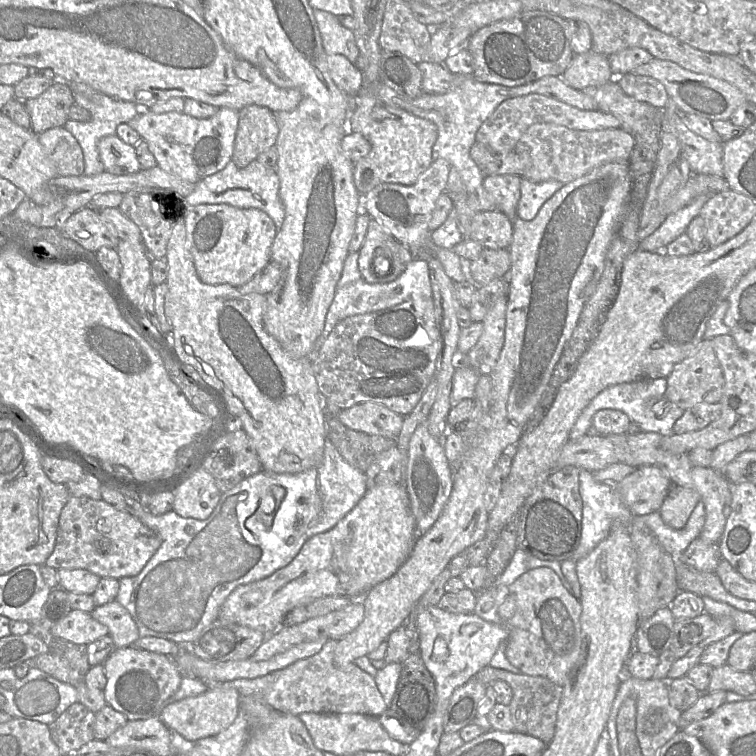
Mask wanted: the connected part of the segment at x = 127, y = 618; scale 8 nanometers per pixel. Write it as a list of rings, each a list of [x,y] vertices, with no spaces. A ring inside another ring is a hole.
[[[116,599],[95,607],[91,615],[108,628],[115,648],[134,646],[140,638],[138,627],[131,614]]]

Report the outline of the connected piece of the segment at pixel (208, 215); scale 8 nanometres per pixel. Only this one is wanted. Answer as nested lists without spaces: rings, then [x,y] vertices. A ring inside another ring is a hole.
[[[201,204],[187,207],[183,216],[188,249],[203,283],[239,287],[271,261],[271,247],[278,230],[264,211],[228,204]]]

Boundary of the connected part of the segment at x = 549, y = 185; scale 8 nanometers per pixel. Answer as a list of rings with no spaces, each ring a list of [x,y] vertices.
[[[521,178],[517,216],[525,221],[535,218],[542,205],[563,186],[555,180],[534,183]]]

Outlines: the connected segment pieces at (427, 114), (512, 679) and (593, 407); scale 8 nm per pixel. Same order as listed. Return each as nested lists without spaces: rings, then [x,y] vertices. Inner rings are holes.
[[[472,75],[461,77],[460,83],[444,94],[422,93],[416,98],[408,98],[398,94],[392,88],[380,83],[378,97],[386,104],[400,108],[414,116],[433,122],[437,126],[438,137],[432,148],[432,160],[438,158],[449,162],[455,169],[465,187],[469,208],[475,212],[496,210],[491,195],[485,190],[483,182],[485,176],[470,156],[470,149],[476,142],[475,136],[482,123],[505,100],[532,93],[532,83],[516,87],[483,83]]]
[[[486,666],[474,677],[479,682],[489,685],[496,680],[507,682],[513,693],[511,702],[508,704],[514,731],[532,735],[545,744],[549,744],[554,737],[557,712],[563,689],[543,676],[529,676],[514,674],[507,670]]]
[[[666,378],[654,380],[637,380],[629,383],[615,384],[607,387],[596,395],[585,407],[570,431],[570,439],[575,440],[592,432],[592,418],[603,409],[619,410],[625,413],[633,426],[641,432],[657,433],[664,436],[673,434],[673,425],[683,415],[684,410],[673,403],[666,403]]]

